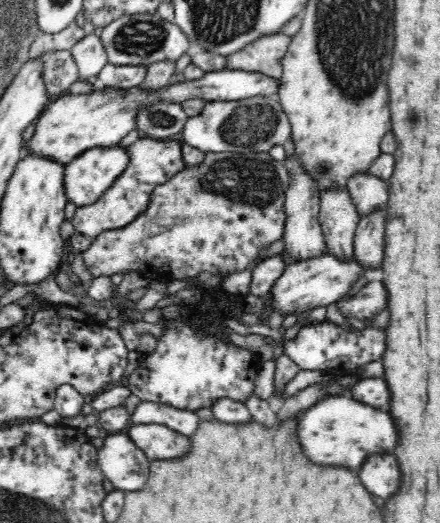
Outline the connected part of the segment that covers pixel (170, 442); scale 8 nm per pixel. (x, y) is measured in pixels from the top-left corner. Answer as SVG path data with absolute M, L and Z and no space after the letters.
M134 424L128 435L151 460L177 460L191 453L191 437L187 437L166 425Z

